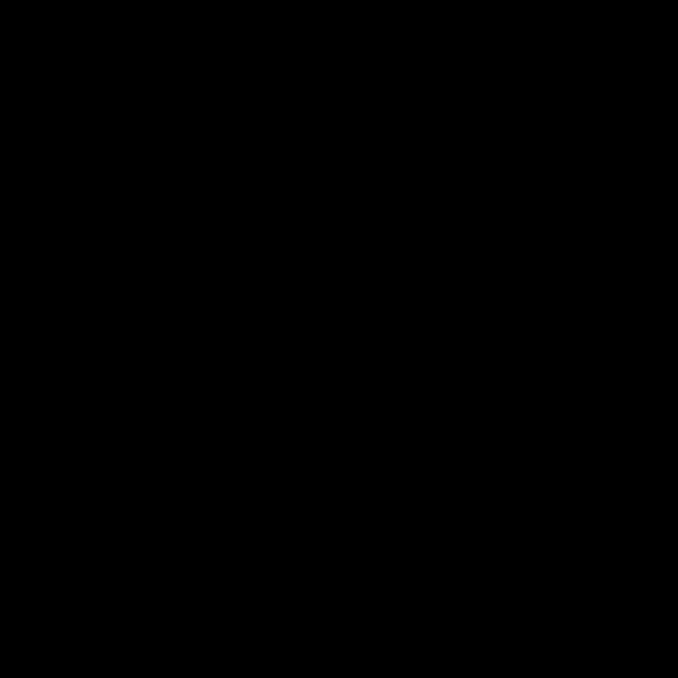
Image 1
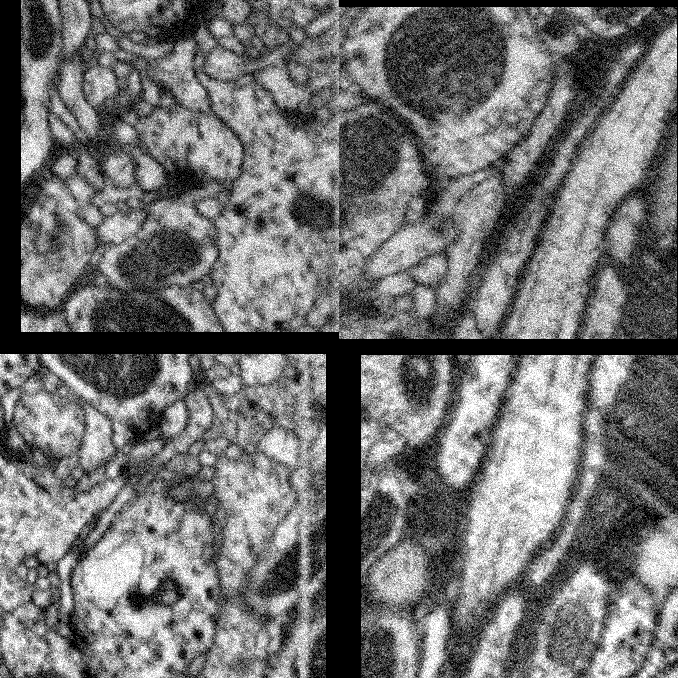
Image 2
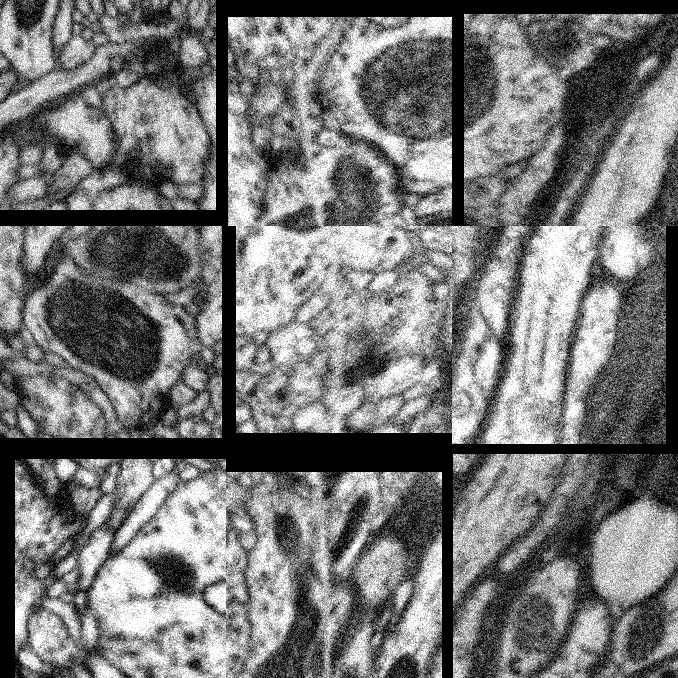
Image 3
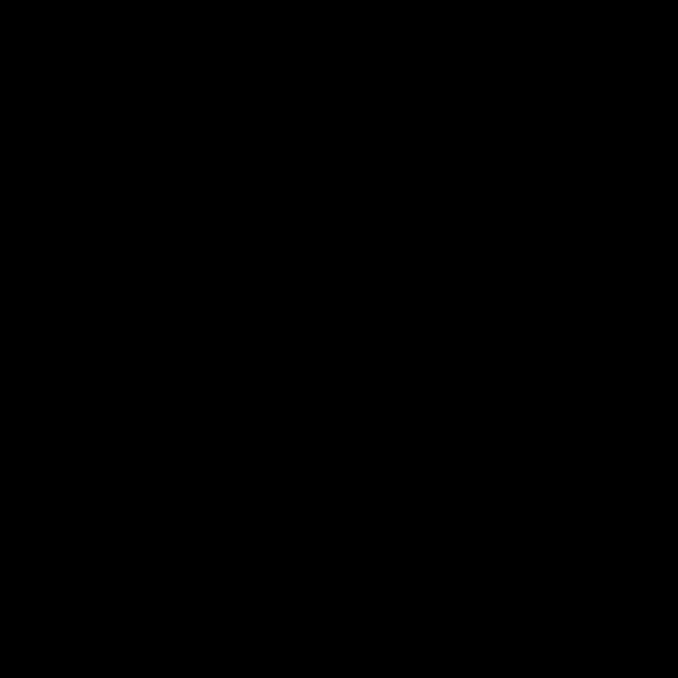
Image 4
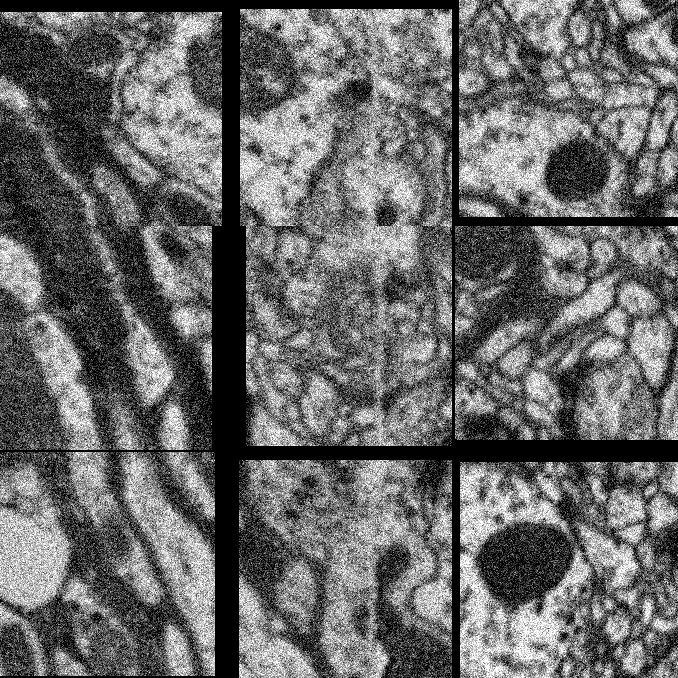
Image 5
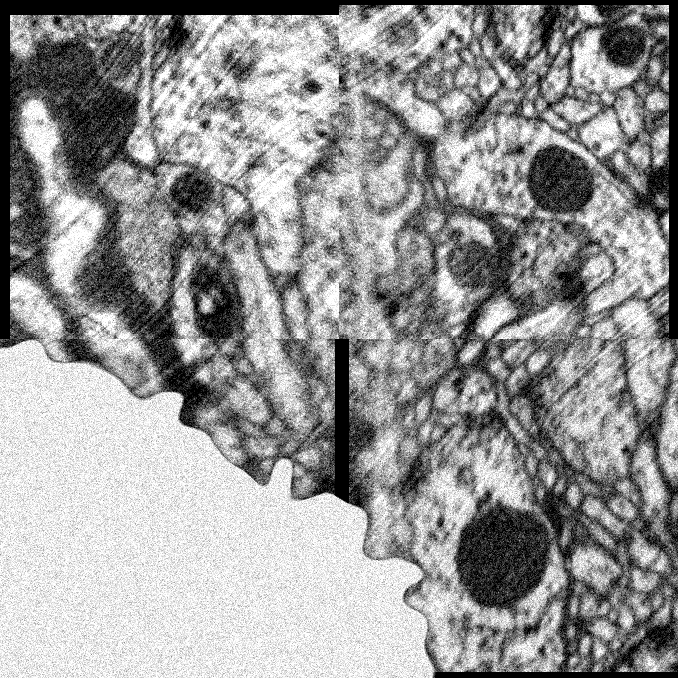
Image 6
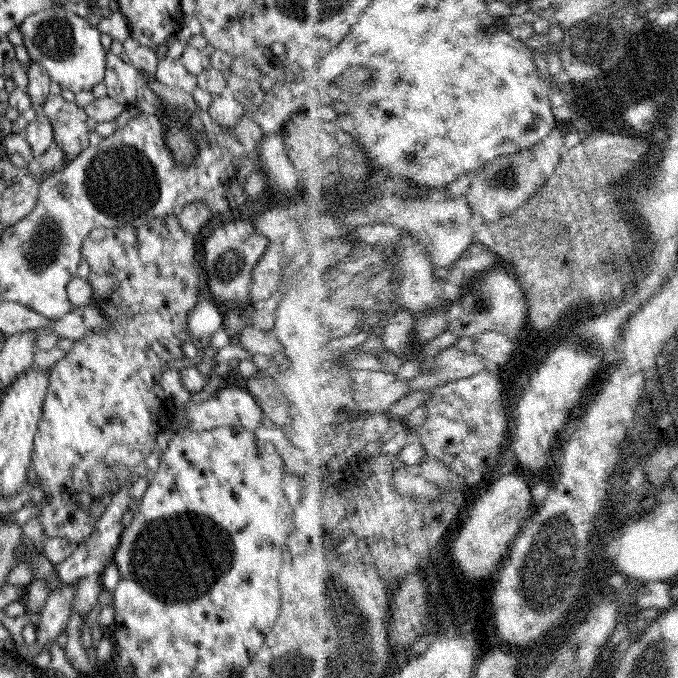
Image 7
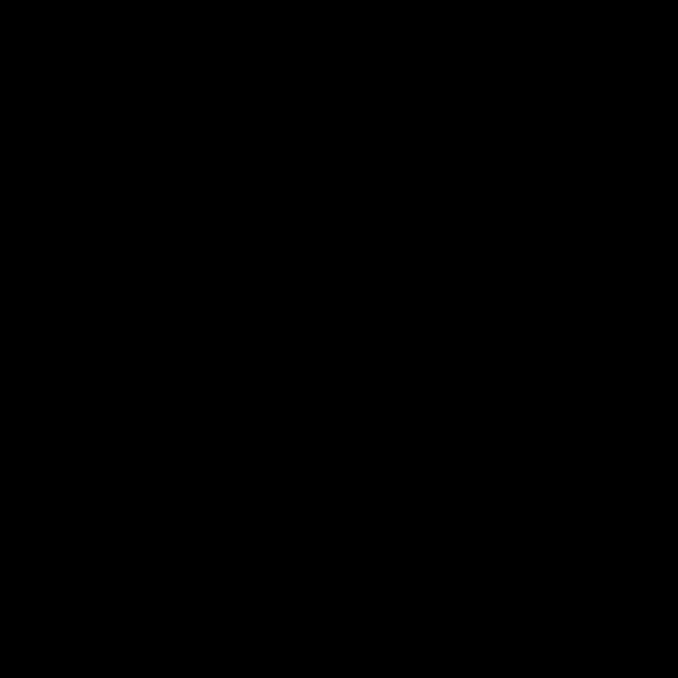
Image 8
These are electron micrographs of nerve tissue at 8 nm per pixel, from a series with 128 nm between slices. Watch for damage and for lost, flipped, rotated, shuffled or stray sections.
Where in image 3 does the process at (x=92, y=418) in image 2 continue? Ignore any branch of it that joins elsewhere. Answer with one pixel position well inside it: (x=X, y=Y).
(x=136, y=476)

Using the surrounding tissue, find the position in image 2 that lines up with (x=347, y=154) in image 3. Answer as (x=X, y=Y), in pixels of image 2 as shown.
(x=357, y=134)

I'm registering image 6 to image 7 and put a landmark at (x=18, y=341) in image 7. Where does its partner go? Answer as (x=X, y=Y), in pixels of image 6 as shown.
(x=645, y=334)

